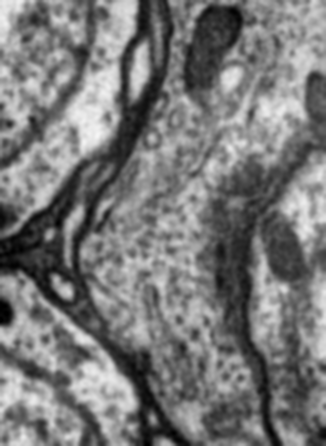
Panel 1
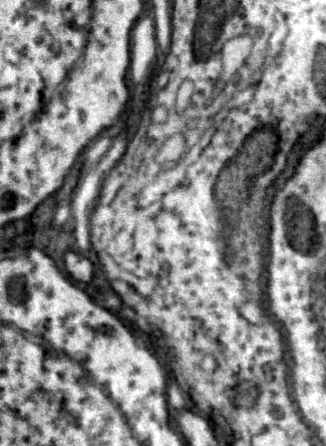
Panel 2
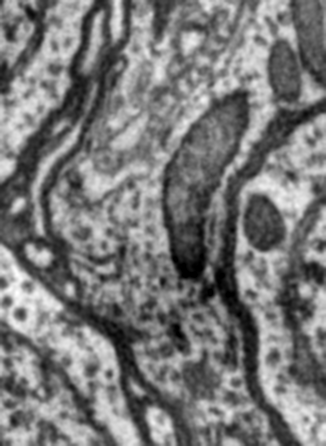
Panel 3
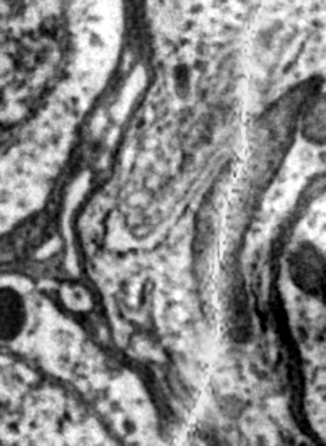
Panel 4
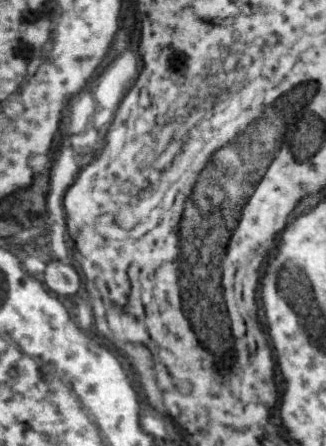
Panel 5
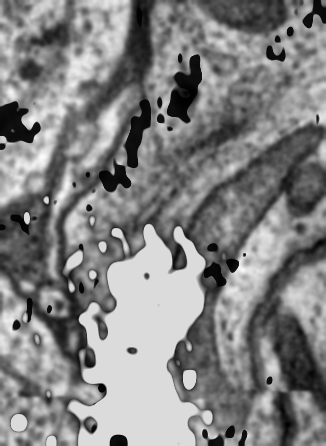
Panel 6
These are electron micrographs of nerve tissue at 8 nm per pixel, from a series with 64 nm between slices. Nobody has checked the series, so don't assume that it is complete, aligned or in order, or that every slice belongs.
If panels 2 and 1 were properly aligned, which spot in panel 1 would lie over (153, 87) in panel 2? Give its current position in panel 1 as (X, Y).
(146, 111)

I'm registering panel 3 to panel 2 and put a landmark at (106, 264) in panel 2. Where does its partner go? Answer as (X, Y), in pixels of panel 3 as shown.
(62, 252)

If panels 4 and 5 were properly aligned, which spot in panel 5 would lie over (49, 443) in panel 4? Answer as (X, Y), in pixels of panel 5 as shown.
(24, 423)

